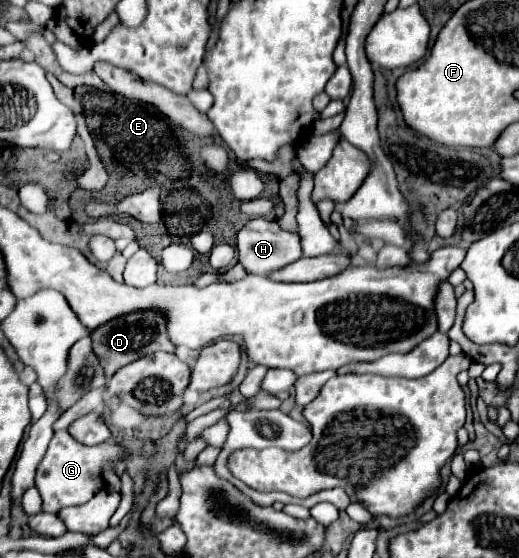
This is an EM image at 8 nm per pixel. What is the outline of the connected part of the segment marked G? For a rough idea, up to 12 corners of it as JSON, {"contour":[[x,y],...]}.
{"contour":[[56,432],[36,470],[42,510],[86,504],[130,450]]}

